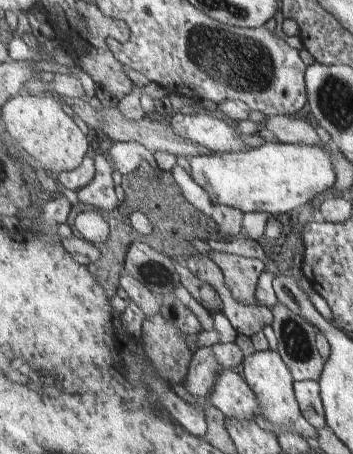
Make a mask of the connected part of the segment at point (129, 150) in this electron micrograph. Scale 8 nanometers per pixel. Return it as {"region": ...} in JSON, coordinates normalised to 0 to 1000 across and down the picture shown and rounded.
{"region":[[[326,311],[314,315],[309,344],[320,357],[323,374],[343,383],[385,379],[391,357],[408,357],[408,352],[419,352],[419,361],[436,374],[450,372],[439,339],[405,317],[394,317],[391,311]]]}

